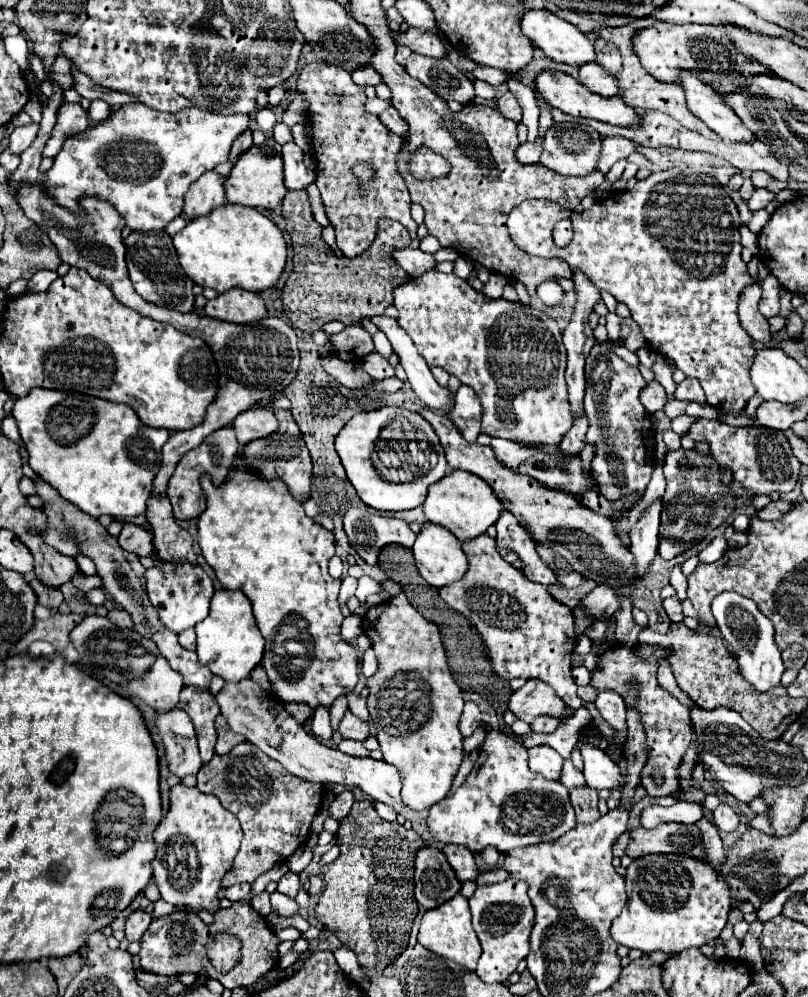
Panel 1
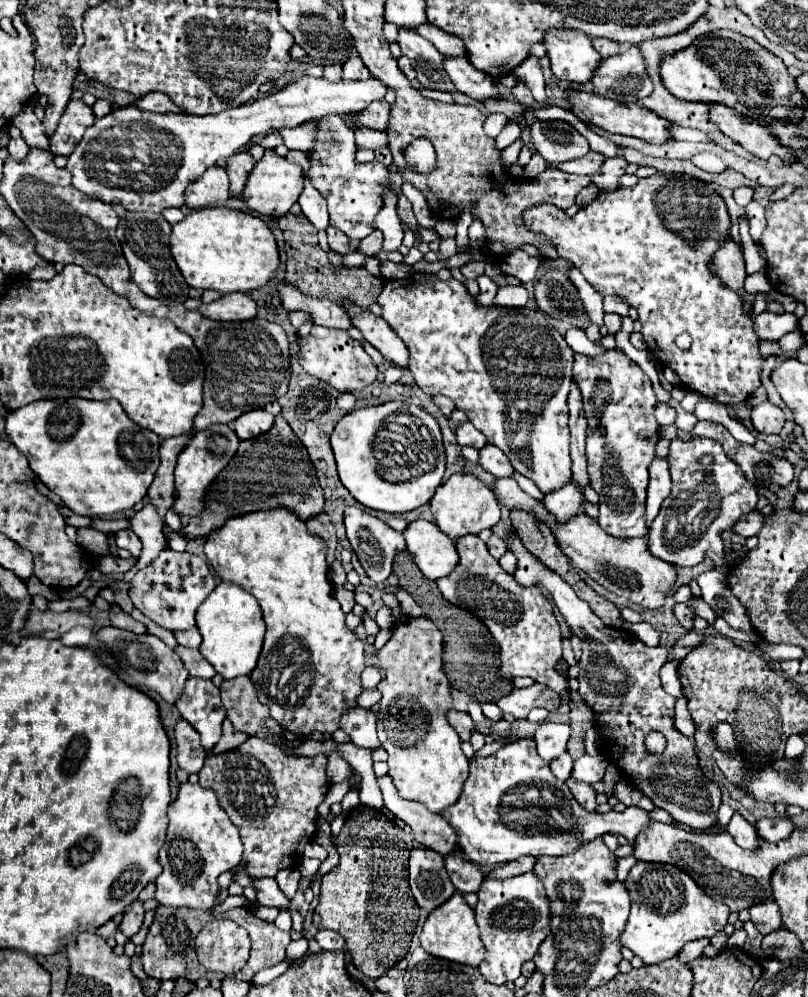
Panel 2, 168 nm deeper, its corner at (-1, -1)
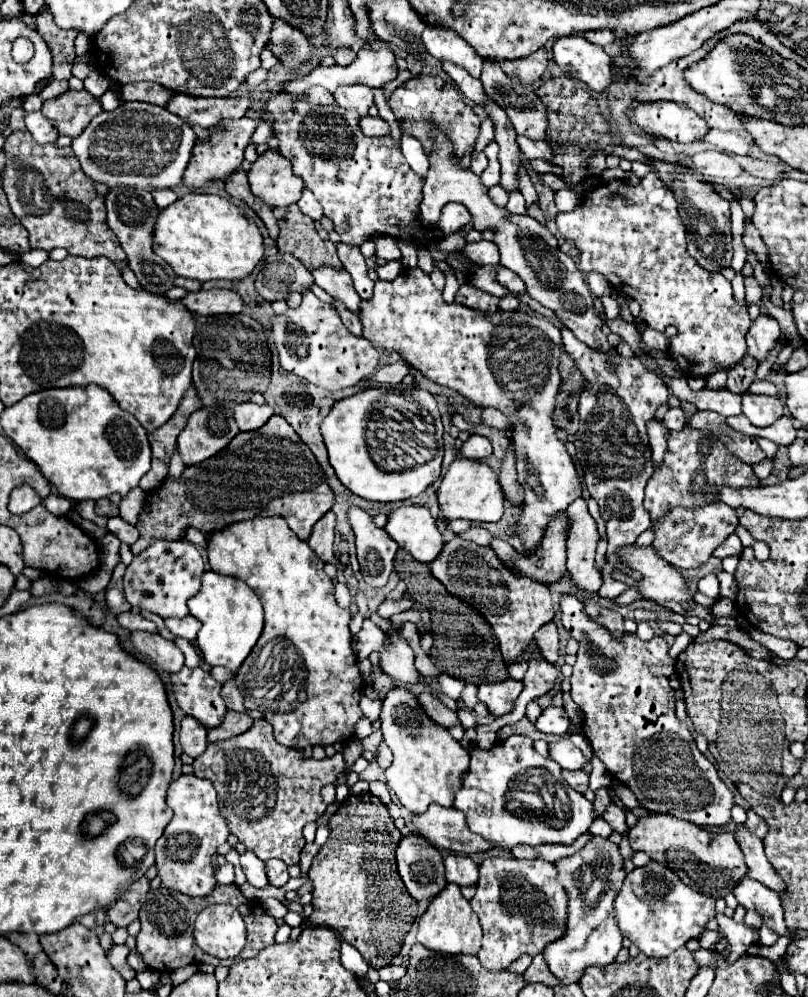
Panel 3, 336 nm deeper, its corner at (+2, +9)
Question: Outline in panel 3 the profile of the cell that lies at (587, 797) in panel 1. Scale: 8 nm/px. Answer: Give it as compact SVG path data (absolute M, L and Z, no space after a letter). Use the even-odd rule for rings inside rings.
M563 770L563 778L573 790L577 790L581 794L587 792L587 788L589 788L589 774L585 770L575 770L575 772Z

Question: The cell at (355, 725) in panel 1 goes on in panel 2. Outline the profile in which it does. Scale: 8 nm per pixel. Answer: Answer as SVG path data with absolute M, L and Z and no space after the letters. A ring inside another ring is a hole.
M352 708L348 710L342 720L340 728L352 736L352 742L364 748L378 748L380 740L376 734L376 714L366 708Z

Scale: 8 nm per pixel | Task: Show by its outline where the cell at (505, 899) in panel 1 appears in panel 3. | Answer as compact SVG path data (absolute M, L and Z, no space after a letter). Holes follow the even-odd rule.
M487 858L479 866L479 882L477 894L471 898L471 908L479 916L483 928L483 946L477 954L483 968L491 972L507 970L511 962L515 962L521 954L537 956L543 948L563 936L563 924L567 920L567 894L563 886L555 880L555 866L545 860L515 860L515 858Z

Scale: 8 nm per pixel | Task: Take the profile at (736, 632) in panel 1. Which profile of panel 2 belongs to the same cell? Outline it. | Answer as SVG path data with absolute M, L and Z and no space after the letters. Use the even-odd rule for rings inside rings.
M710 570L698 576L698 586L702 590L704 602L718 614L722 616L732 628L736 630L746 630L754 634L754 628L750 624L750 618L746 614L746 608L740 604L740 600L730 592L726 576L718 570Z

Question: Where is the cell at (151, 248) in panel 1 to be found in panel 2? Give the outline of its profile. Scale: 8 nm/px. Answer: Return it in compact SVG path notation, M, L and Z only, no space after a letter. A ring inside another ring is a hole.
M126 212L118 222L116 236L118 236L118 240L122 244L122 252L128 260L132 280L140 286L140 290L144 294L148 294L150 298L158 298L160 302L166 302L172 306L172 304L186 302L190 286L184 282L178 266L174 264L174 260L170 256L170 246L168 246L170 230L172 230L172 226L160 214Z

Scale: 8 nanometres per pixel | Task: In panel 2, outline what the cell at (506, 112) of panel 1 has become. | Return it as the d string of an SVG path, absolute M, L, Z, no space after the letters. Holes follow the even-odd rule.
M518 80L516 86L512 88L512 96L516 98L516 102L520 102L522 106L526 106L526 114L532 112L532 108L534 108L534 98L532 98L532 92L528 90L528 86L526 86L522 80Z

